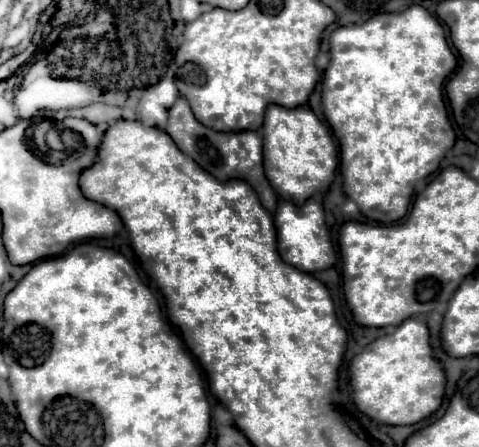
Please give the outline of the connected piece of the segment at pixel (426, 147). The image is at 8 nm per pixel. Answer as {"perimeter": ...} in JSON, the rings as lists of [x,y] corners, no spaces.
{"perimeter":[[[412,5],[402,13],[374,15],[362,25],[332,31],[330,67],[324,71],[322,81],[322,107],[340,143],[344,191],[366,217],[380,223],[400,221],[409,211],[414,183],[434,173],[444,155],[454,147],[456,135],[448,121],[442,85],[456,69],[456,63],[438,19],[422,5]]]}

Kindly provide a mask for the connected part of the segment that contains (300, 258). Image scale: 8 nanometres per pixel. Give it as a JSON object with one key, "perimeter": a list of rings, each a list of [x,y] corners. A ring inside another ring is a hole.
{"perimeter":[[[316,197],[308,199],[302,207],[280,201],[278,211],[274,215],[274,223],[278,229],[278,253],[286,263],[306,273],[318,273],[336,265],[336,251],[334,251],[330,233],[326,229],[324,209]]]}

